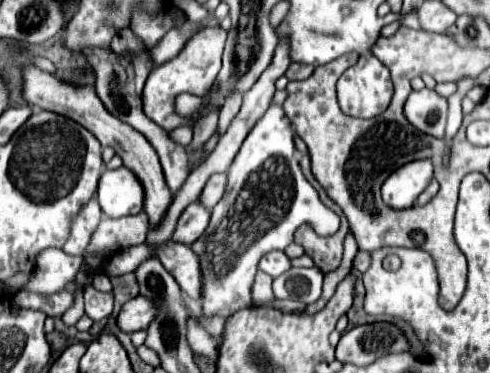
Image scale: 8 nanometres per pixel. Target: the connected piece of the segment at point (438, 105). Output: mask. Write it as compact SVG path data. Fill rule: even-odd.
M430 88L412 92L404 104L404 114L414 128L434 138L444 138L448 102Z

